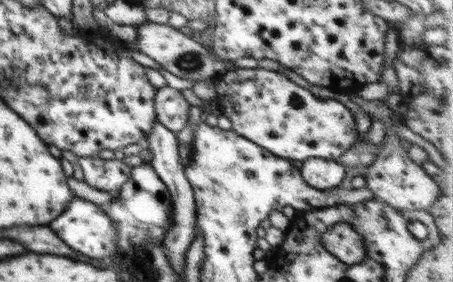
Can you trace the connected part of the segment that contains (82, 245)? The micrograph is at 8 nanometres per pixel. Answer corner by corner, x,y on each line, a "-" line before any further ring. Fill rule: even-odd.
74,197
71,200
71,204
67,206
67,210
55,218
49,226
51,230
55,230
61,240
65,240
67,246
71,246
73,250
85,254
85,256
91,256
100,260
105,260
114,254
117,248
118,234
115,229
115,224
111,224
110,216
107,214
104,207
83,200
82,198

